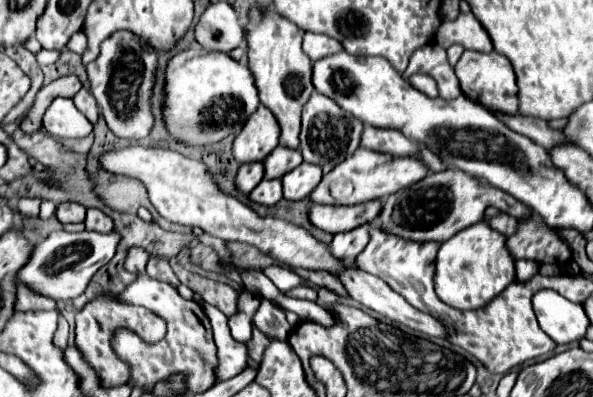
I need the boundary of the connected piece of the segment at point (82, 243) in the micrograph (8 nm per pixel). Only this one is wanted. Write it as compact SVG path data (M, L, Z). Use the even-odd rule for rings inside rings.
M66 230L52 232L46 240L36 244L36 248L30 254L30 260L18 270L16 282L18 284L22 282L34 294L52 298L54 302L74 300L86 290L90 278L98 272L98 268L102 268L104 264L108 264L108 260L112 260L118 240L120 236L116 232L110 234L98 234L88 230L74 234Z

